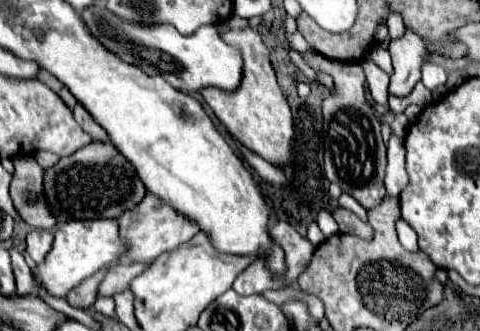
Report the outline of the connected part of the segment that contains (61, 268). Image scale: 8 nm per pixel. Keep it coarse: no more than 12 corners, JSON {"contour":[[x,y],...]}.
{"contour":[[116,220],[60,224],[32,270],[52,296],[122,258]]}

